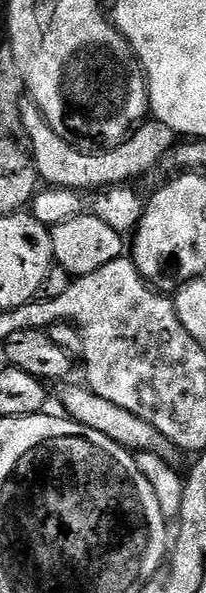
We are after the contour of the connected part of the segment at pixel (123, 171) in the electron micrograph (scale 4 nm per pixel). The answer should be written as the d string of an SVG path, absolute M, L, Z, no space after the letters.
M24 99L19 105L19 121L31 140L29 152L35 163L35 170L39 173L39 180L44 186L53 189L73 189L84 191L106 191L117 185L126 185L130 177L143 177L150 169L159 165L159 160L172 148L172 134L167 126L154 119L144 120L128 133L126 139L111 149L102 151L84 151L69 144L53 127L49 127L47 120L34 101Z

